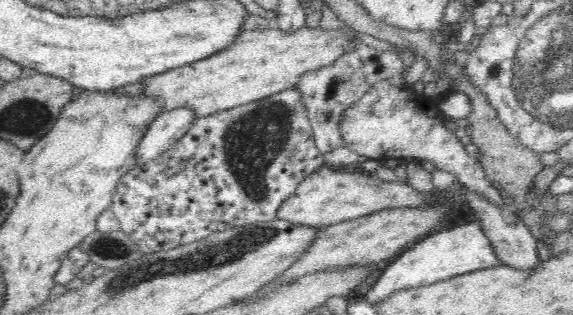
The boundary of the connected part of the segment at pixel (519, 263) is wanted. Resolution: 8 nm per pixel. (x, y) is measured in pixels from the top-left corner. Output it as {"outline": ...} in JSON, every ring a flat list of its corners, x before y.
{"outline":[[466,190,466,201,468,206,475,211,477,220,481,221,488,240,495,249,497,257,502,264,516,268,517,270,533,270,539,266,541,259,537,253,538,240,527,228,527,225,520,219,520,214,511,208,501,208,489,202,484,196]]}

